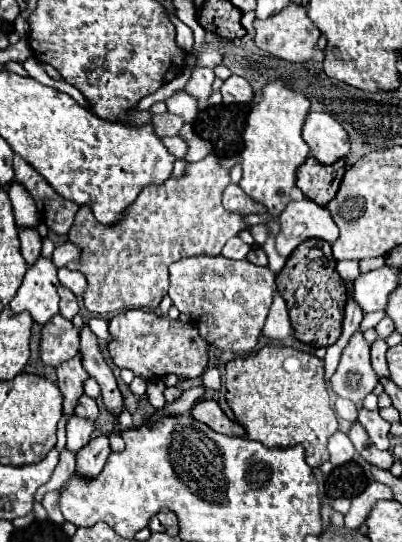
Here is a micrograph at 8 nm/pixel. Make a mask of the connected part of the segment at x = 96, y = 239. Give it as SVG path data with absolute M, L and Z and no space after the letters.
M206 156L206 158L198 160L198 162L186 164L186 170L184 170L184 176L182 176L182 178L168 178L162 186L148 186L148 188L144 188L144 190L140 192L140 196L136 198L136 202L128 208L126 218L124 218L120 224L116 224L116 226L104 226L104 224L96 222L92 210L88 210L88 206L80 206L80 210L76 212L72 230L68 232L68 240L70 240L74 246L78 246L78 248L82 250L82 254L80 254L78 260L70 262L68 268L70 268L70 270L78 270L78 272L82 272L82 274L86 276L88 286L86 286L86 290L84 290L84 294L82 294L82 296L84 296L84 306L86 306L90 312L94 312L94 314L106 314L106 312L108 312L108 314L118 314L118 312L124 312L124 310L130 310L130 308L148 308L148 310L158 308L162 296L168 292L168 266L170 266L170 264L178 262L180 258L192 256L192 254L194 254L194 256L196 256L196 254L220 254L220 250L222 250L222 246L226 244L228 238L238 236L238 232L242 232L242 230L248 230L248 224L244 222L244 216L246 216L246 214L228 212L228 210L224 210L224 206L222 206L222 192L224 192L224 188L226 188L228 184L230 184L230 170L224 168L224 166L218 162L218 158Z

